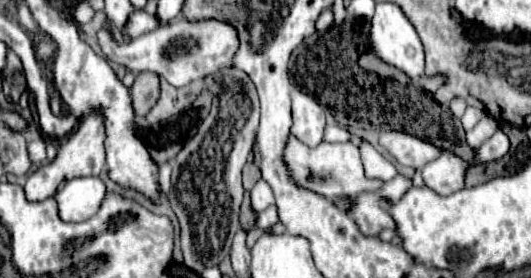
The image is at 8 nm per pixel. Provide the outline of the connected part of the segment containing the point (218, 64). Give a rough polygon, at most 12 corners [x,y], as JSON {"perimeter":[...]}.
{"perimeter":[[178,20],[114,42],[108,60],[184,88],[234,68],[234,24]]}

